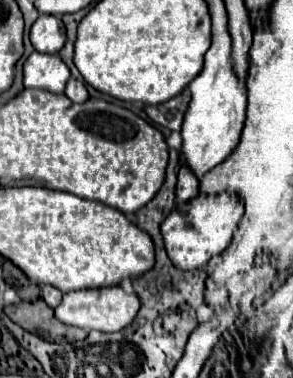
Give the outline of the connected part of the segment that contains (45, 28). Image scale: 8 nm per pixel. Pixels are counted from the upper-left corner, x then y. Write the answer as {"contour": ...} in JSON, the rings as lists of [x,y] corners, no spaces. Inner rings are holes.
{"contour":[[[39,16],[31,26],[29,40],[37,52],[57,54],[65,44],[65,34],[61,32],[57,16]]]}

